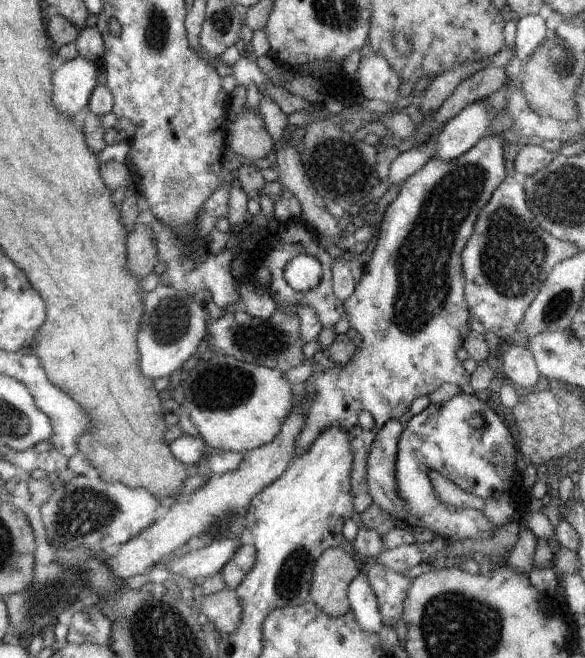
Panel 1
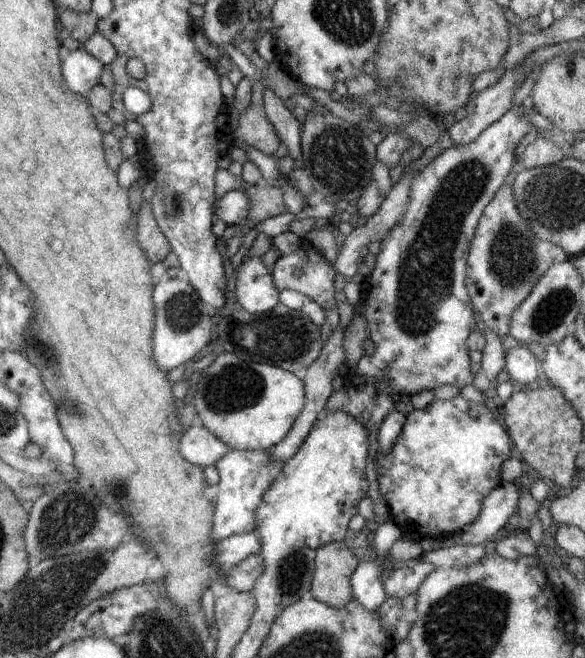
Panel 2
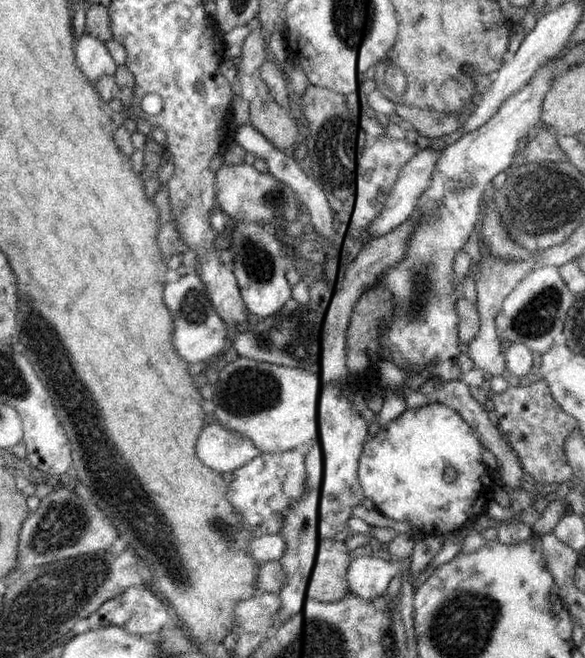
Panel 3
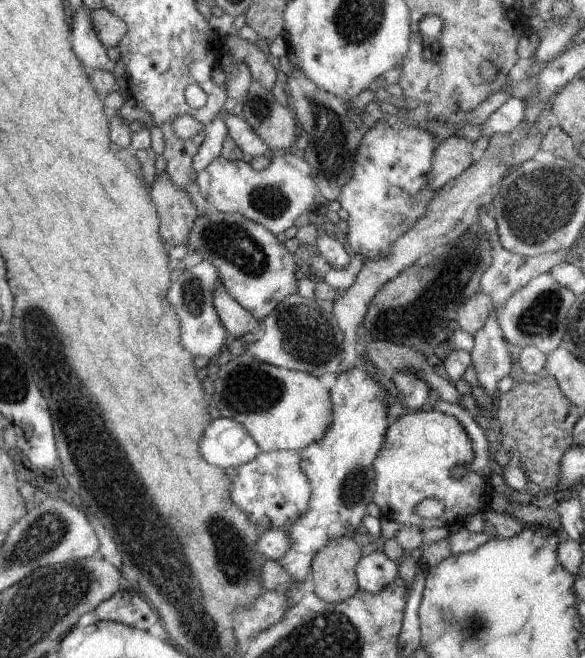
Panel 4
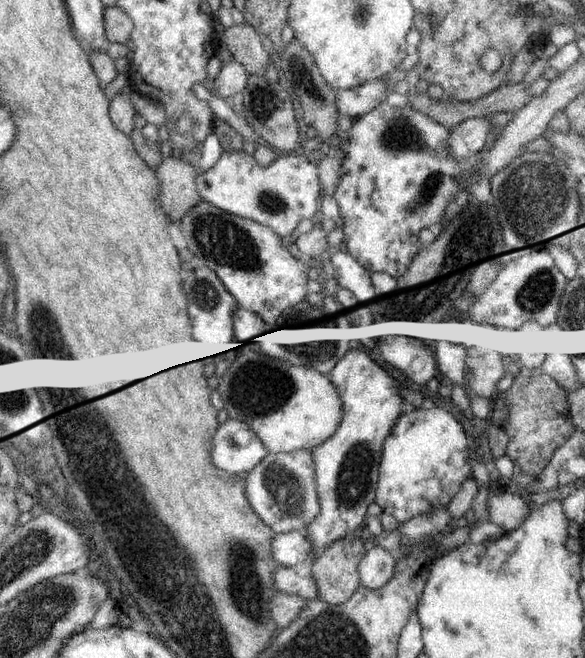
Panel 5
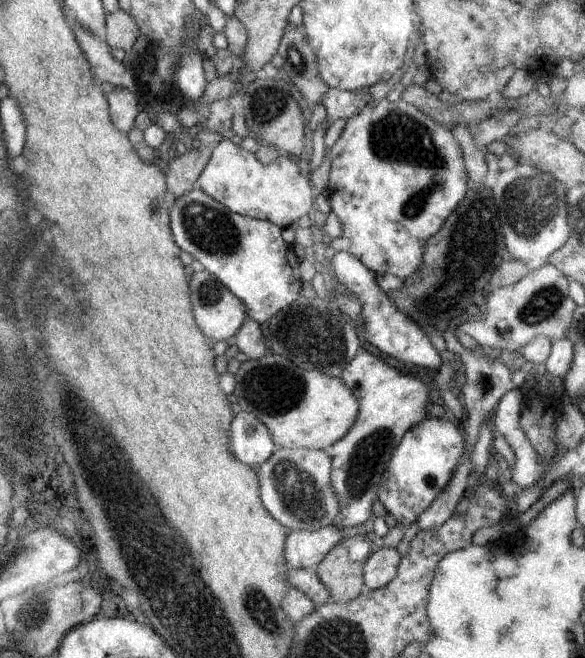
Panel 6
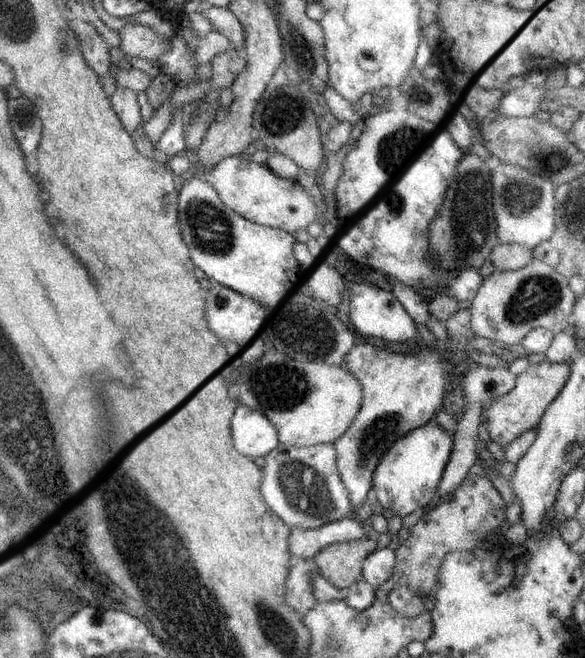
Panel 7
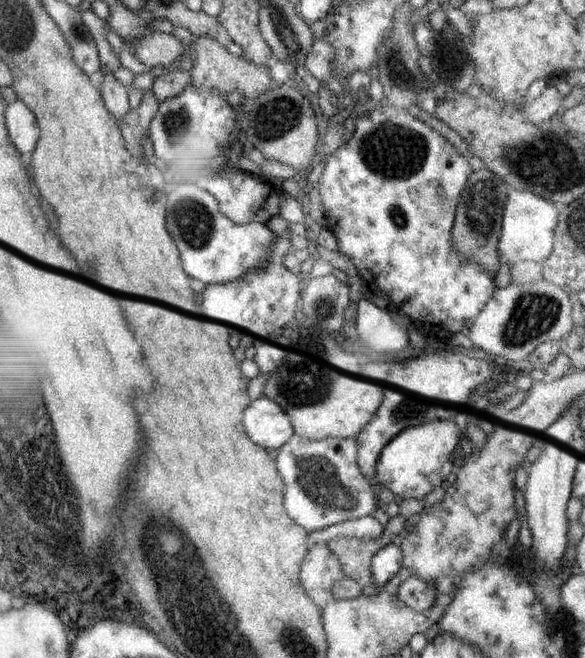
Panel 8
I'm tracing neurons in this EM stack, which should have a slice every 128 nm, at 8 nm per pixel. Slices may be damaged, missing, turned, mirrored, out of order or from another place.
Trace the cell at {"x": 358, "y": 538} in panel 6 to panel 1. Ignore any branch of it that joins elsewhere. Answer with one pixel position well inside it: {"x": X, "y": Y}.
{"x": 334, "y": 572}

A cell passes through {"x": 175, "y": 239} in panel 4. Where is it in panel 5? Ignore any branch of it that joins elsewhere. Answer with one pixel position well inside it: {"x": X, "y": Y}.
{"x": 178, "y": 192}

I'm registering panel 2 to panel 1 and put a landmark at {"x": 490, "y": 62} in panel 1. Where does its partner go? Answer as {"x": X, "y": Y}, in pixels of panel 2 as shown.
{"x": 490, "y": 62}

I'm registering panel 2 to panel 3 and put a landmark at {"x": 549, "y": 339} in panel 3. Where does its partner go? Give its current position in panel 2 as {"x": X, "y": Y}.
{"x": 556, "y": 340}

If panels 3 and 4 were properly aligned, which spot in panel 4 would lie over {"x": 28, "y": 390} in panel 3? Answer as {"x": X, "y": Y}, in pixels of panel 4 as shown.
{"x": 24, "y": 390}

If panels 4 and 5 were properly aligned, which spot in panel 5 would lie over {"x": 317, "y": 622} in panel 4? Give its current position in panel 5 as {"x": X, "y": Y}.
{"x": 316, "y": 624}

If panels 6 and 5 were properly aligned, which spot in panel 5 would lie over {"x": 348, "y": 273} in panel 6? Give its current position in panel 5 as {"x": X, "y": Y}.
{"x": 352, "y": 280}

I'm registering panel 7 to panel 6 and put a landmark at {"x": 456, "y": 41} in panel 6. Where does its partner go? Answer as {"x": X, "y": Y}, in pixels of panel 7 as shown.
{"x": 465, "y": 50}

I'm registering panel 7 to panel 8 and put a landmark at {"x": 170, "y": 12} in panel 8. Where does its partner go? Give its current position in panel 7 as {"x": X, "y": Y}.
{"x": 176, "y": 10}

